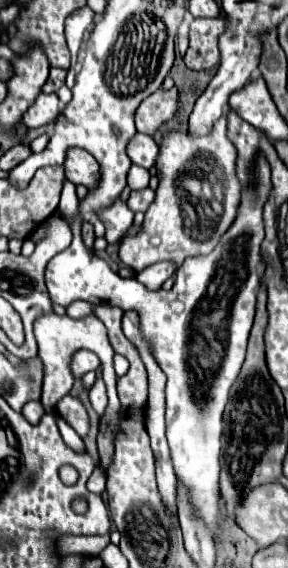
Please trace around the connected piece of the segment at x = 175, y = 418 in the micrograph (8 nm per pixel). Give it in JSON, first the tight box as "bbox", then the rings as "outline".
{"bbox":[46,158,270,544],"outline":[[[258,158],[256,184],[242,192],[234,224],[208,256],[188,258],[182,278],[176,276],[172,290],[148,290],[138,280],[120,278],[112,268],[82,242],[80,200],[72,182],[64,184],[58,212],[68,220],[74,240],[68,250],[56,254],[46,270],[46,286],[54,304],[70,306],[76,300],[134,310],[140,316],[140,334],[150,344],[152,356],[166,374],[166,438],[178,482],[186,488],[192,518],[202,520],[214,544],[222,536],[220,516],[220,450],[222,414],[230,390],[238,378],[246,354],[246,342],[254,322],[256,294],[260,290],[260,242],[264,240],[262,206],[270,192],[270,166]]]}

